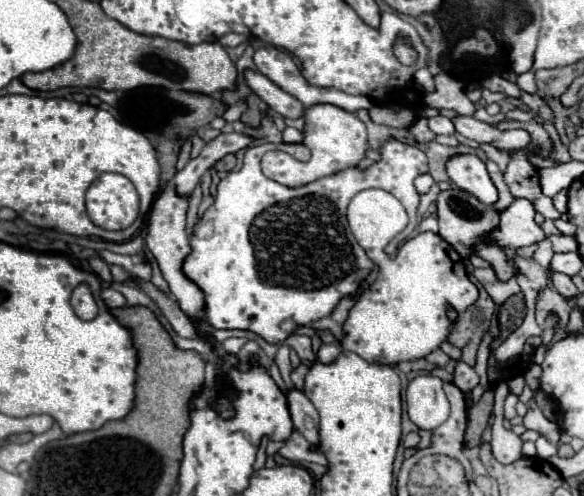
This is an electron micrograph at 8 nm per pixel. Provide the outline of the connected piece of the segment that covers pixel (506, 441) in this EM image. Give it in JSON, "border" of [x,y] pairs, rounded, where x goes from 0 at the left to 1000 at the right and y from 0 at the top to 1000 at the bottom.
{"border":[[[865,770],[856,772],[848,782],[842,855],[842,915],[853,931],[860,935],[877,935],[894,923],[894,883],[880,875],[877,867],[863,863],[863,808],[872,794],[870,778]]]}

